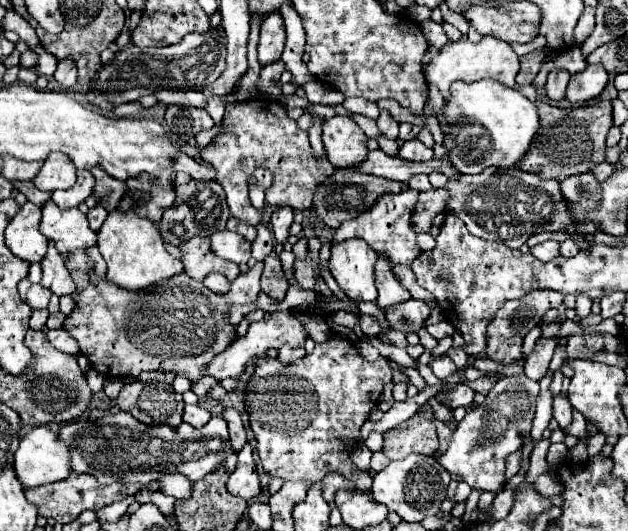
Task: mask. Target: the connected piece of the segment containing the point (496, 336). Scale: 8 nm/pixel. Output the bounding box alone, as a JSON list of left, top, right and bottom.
[485,290,563,364]

